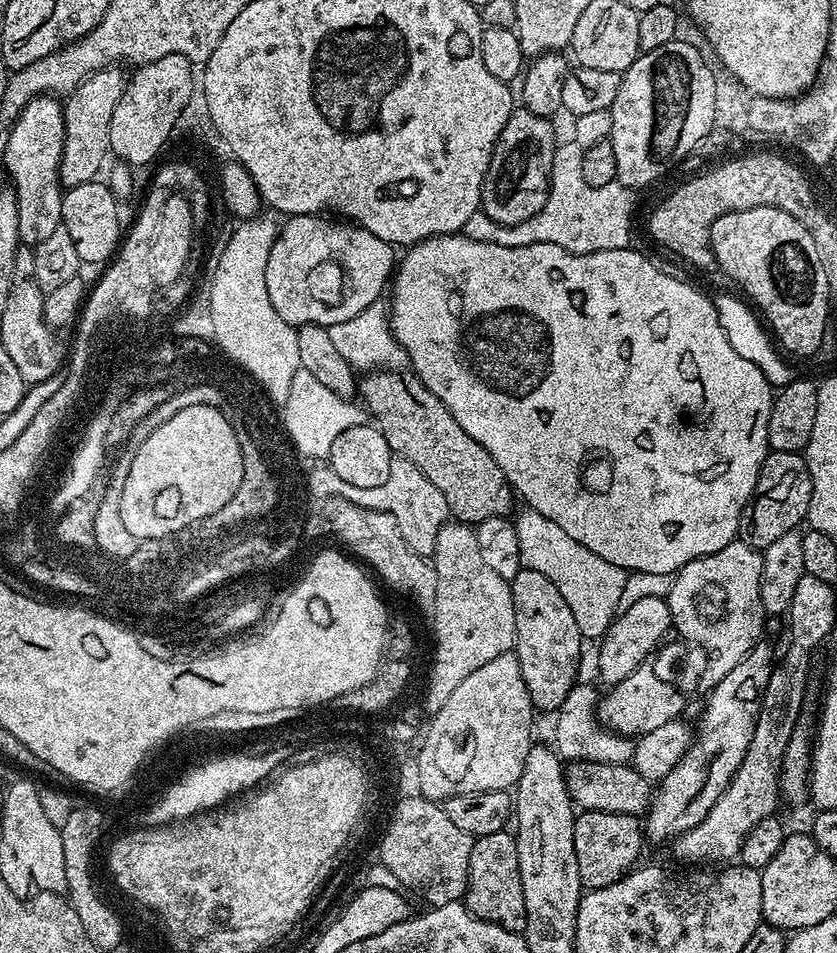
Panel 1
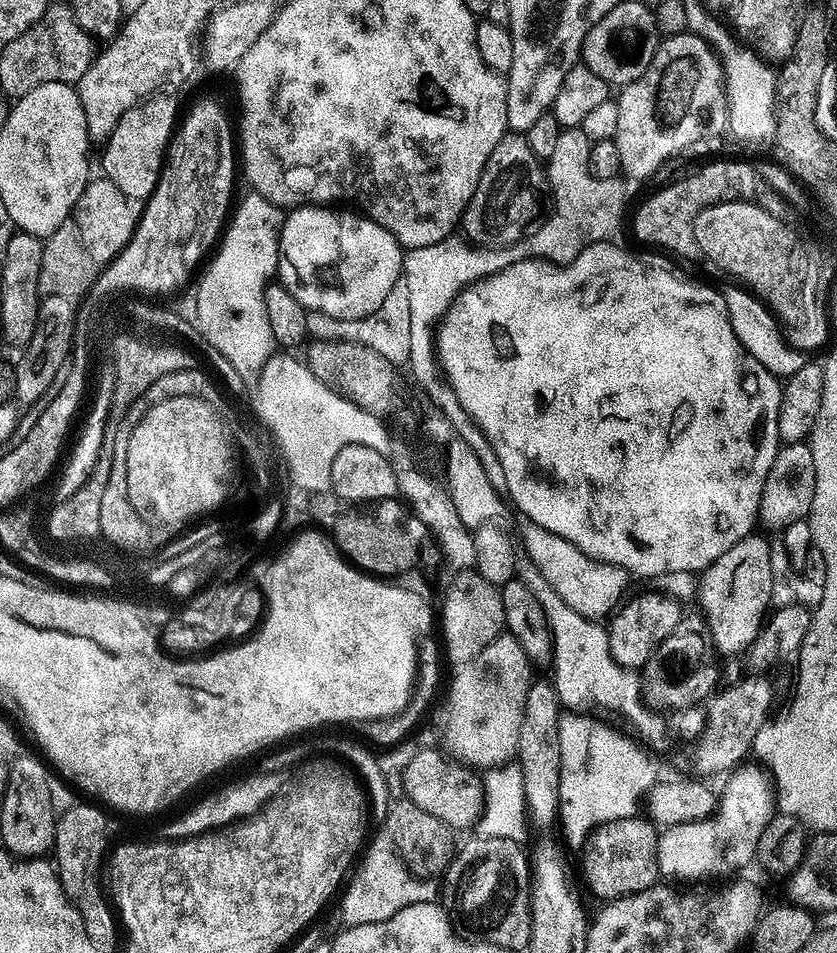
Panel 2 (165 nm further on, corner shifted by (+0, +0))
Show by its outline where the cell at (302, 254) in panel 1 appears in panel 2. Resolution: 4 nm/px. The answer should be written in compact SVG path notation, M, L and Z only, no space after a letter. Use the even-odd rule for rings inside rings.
M310 203L291 209L284 217L280 228L278 280L309 313L333 316L339 320L366 318L386 302L386 294L390 294L394 282L402 278L405 249L401 248L390 230L374 222L371 216L356 212L339 212L336 206Z

